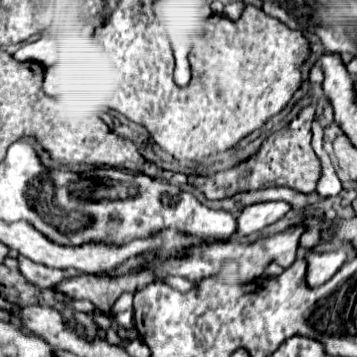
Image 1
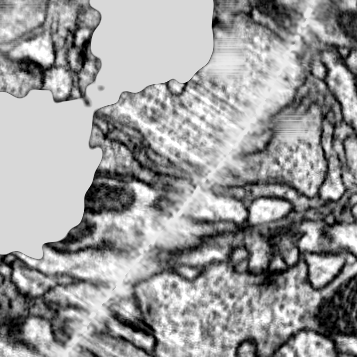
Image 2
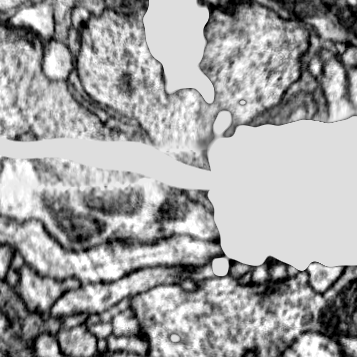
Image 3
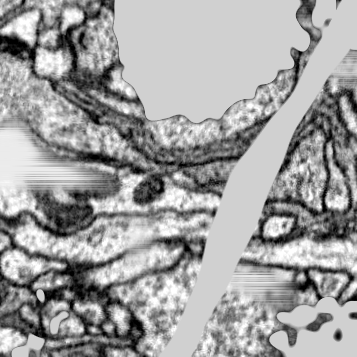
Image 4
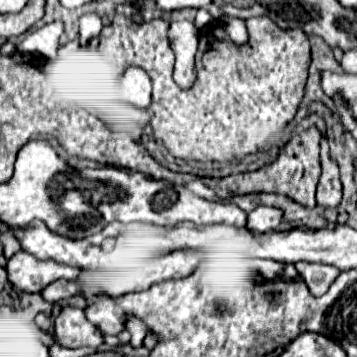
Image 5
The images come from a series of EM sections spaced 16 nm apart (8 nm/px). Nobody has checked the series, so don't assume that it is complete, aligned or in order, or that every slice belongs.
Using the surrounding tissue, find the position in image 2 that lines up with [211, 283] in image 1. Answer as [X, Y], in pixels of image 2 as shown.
[220, 271]

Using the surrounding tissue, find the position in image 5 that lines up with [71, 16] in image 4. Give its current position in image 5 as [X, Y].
[88, 27]

